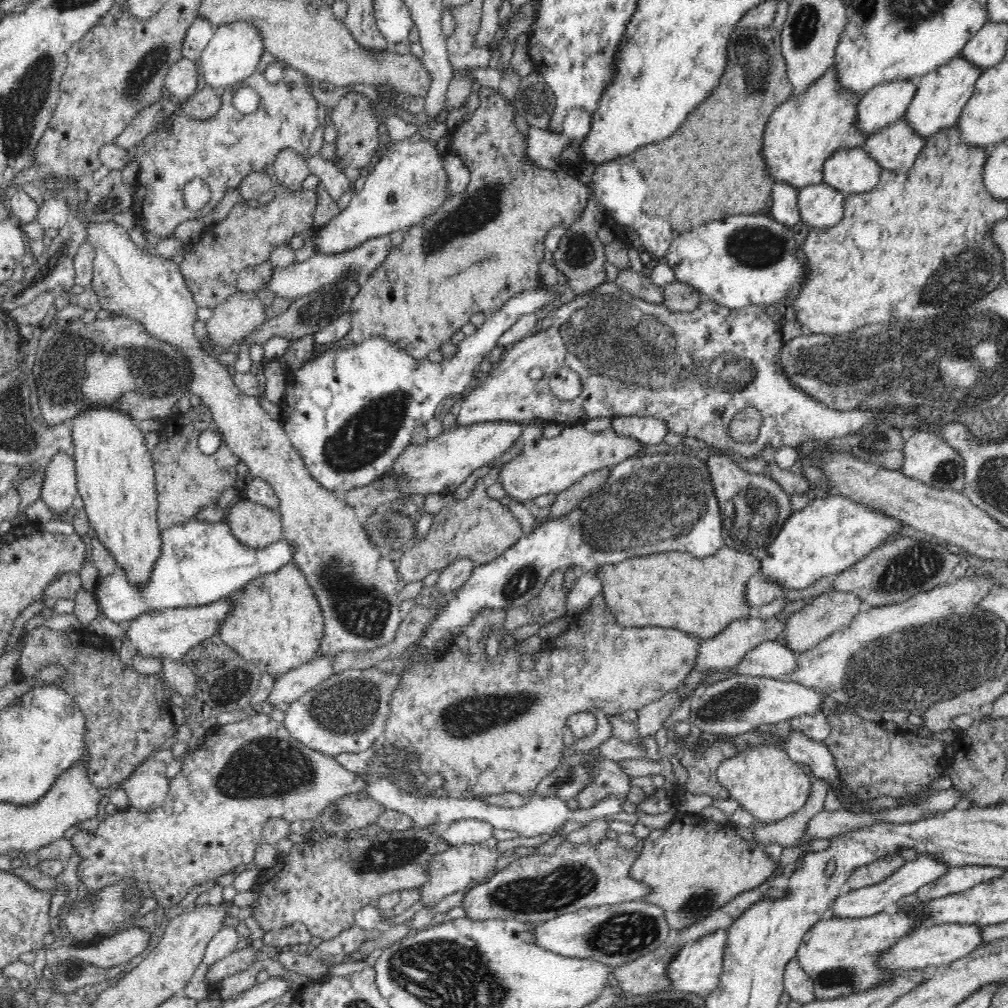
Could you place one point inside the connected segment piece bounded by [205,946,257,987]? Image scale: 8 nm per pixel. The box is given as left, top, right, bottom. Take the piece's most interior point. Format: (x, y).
(239, 960)

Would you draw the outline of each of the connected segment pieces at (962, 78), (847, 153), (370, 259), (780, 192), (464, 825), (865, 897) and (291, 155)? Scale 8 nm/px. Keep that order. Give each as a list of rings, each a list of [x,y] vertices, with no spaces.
[[[958,55],[940,68],[916,79],[916,94],[904,114],[905,120],[914,129],[914,133],[927,139],[939,130],[956,125],[966,102],[974,94],[976,80],[978,80],[981,71],[974,63],[964,59],[962,55]]]
[[[863,147],[840,149],[825,160],[823,182],[845,196],[866,193],[876,187],[882,172]]]
[[[385,235],[372,238],[359,244],[356,248],[343,253],[327,255],[316,252],[301,263],[294,262],[284,268],[274,267],[269,285],[261,291],[263,291],[263,293],[272,292],[276,296],[275,298],[283,297],[296,300],[307,295],[310,296],[310,294],[320,291],[328,284],[335,284],[344,278],[344,276],[348,276],[348,274],[353,274],[355,278],[358,278],[358,281],[361,281],[361,279],[365,281],[365,279],[386,260],[392,247],[393,244],[390,236]]]
[[[777,182],[772,188],[772,218],[779,224],[794,228],[802,223],[797,192],[784,182]]]
[[[460,819],[450,823],[441,835],[446,843],[452,845],[485,843],[492,838],[493,826],[484,821],[476,819]]]
[[[919,853],[917,858],[905,863],[894,874],[891,874],[883,881],[872,886],[864,886],[858,890],[846,889],[840,896],[833,901],[833,916],[840,918],[862,918],[874,916],[882,912],[886,906],[898,902],[904,896],[916,892],[921,886],[938,880],[940,876],[944,876],[948,872],[948,865],[942,863],[940,859],[936,859],[930,853]]]
[[[284,149],[274,159],[274,178],[287,187],[288,192],[302,191],[303,182],[310,174],[306,157],[306,154],[295,153],[292,149]]]

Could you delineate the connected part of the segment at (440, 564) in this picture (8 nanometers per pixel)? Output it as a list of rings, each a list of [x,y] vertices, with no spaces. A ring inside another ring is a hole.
[[[483,478],[478,479],[472,494],[464,502],[460,502],[460,506],[456,508],[456,520],[448,520],[448,508],[442,508],[435,515],[427,534],[401,551],[397,570],[404,582],[424,580],[431,572],[440,572],[459,558],[472,559],[477,565],[488,564],[518,542],[522,535],[520,522],[508,506],[504,508],[496,499],[490,500],[482,484]]]

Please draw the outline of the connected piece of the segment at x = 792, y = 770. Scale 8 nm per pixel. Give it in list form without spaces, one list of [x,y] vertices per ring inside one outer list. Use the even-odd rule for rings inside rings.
[[[762,744],[738,752],[723,760],[717,769],[717,780],[740,807],[747,810],[760,823],[777,823],[800,810],[811,792],[810,778],[794,762],[784,748],[776,744]]]

